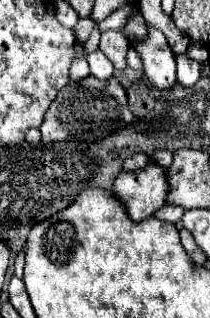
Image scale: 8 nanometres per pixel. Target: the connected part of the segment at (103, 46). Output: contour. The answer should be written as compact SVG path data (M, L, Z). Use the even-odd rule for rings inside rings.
M106 31L100 37L100 51L114 63L118 71L126 69L126 53L128 41L124 41L124 33L120 31Z

